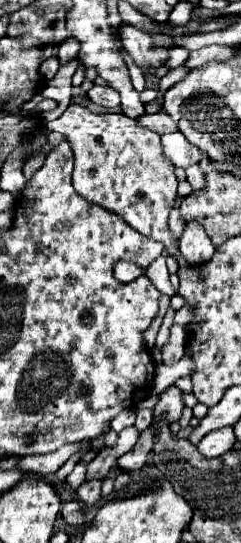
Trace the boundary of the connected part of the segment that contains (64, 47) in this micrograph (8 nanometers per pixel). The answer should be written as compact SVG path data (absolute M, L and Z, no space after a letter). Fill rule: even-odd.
M76 39L64 41L62 45L58 45L58 61L60 65L66 65L74 59L78 59L78 51L80 51L80 43Z

